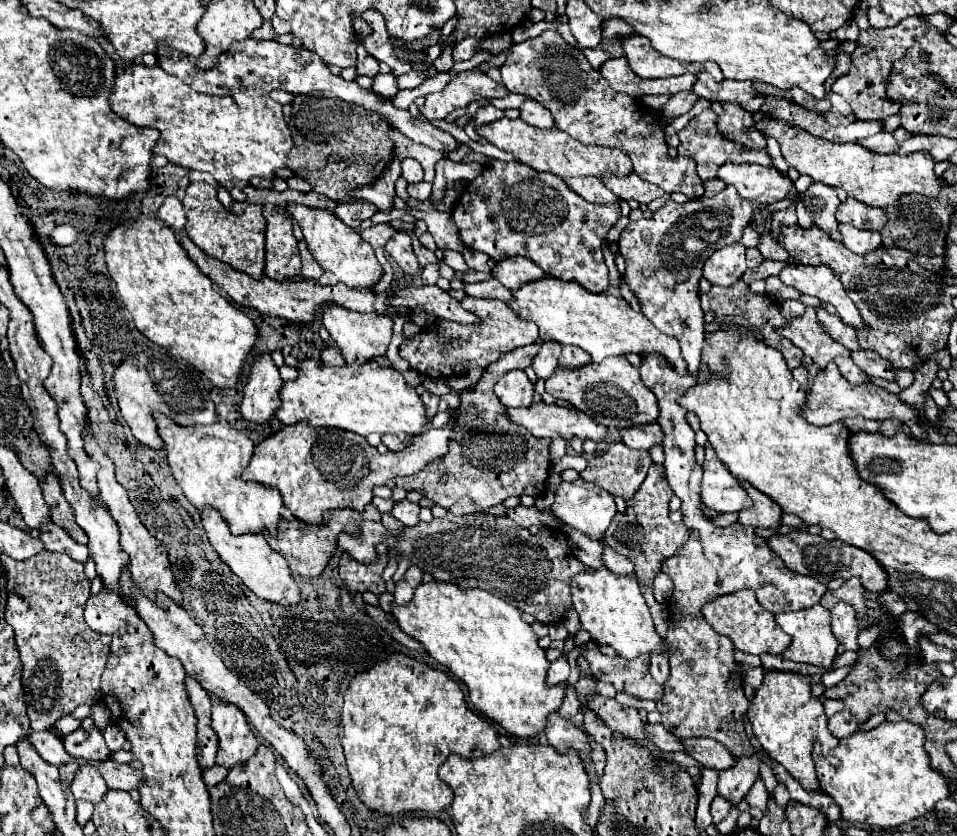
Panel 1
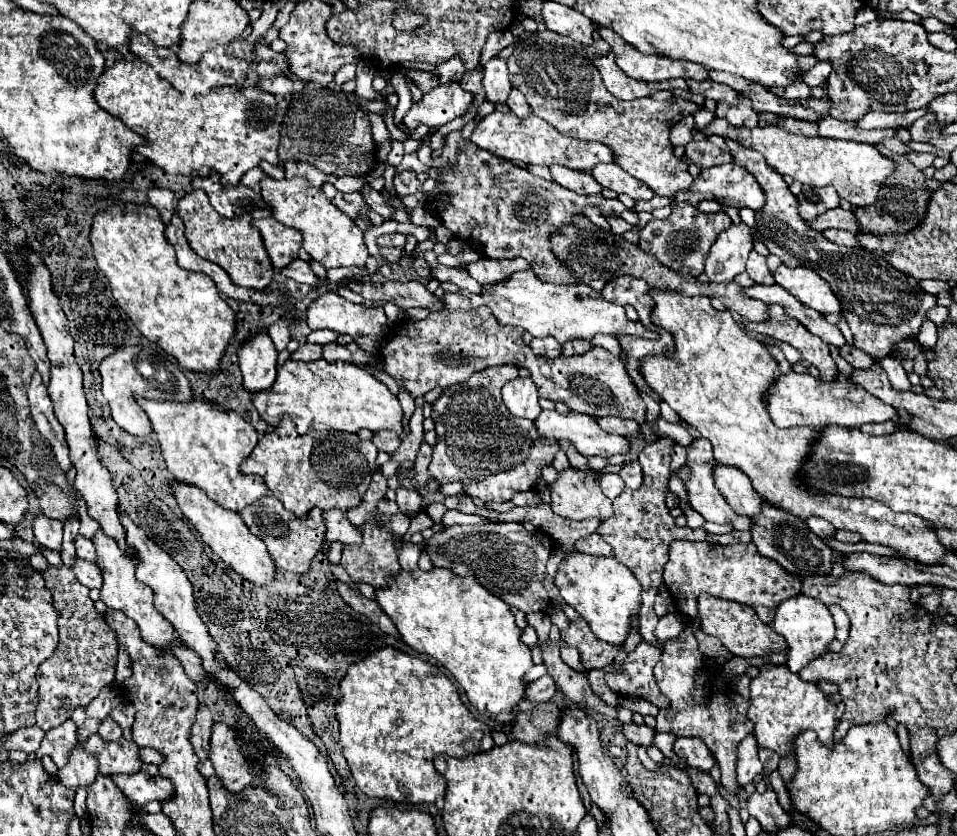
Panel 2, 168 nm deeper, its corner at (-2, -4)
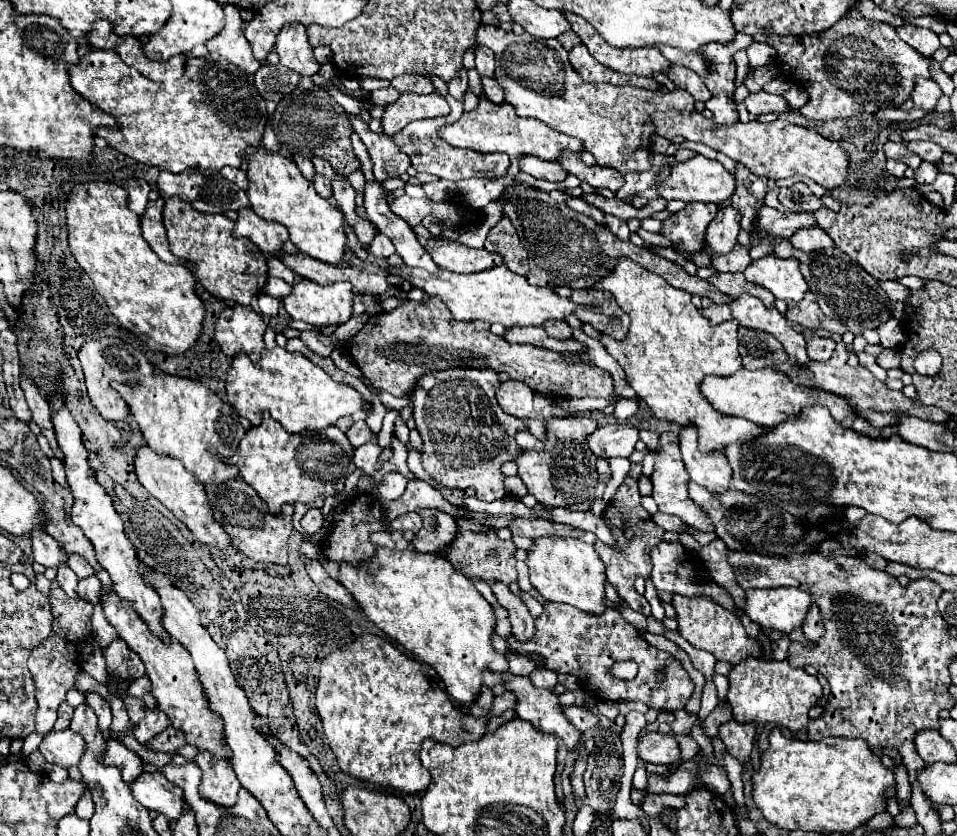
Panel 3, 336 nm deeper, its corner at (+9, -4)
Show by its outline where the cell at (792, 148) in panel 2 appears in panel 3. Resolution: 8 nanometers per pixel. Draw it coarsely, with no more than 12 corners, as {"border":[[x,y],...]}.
{"border":[[655,111],[657,135],[699,141],[767,179],[849,175],[837,141],[791,125],[717,125]]}

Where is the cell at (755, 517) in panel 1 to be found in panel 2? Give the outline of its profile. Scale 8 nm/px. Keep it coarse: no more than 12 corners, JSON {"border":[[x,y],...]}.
{"border":[[714,465],[716,489],[738,515],[760,513],[762,497],[736,467]]}

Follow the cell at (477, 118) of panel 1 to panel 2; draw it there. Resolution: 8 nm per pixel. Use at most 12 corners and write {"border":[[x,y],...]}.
{"border":[[502,57],[484,65],[486,99],[504,103],[512,85]]}

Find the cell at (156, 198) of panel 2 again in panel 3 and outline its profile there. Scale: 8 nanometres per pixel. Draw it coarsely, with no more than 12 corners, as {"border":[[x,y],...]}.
{"border":[[129,179],[129,209],[143,215],[151,193],[145,179]]}

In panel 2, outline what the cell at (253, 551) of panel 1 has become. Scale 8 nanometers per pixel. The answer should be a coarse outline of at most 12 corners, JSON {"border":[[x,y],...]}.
{"border":[[172,481],[202,541],[244,579],[266,585],[274,563],[238,513]]}

